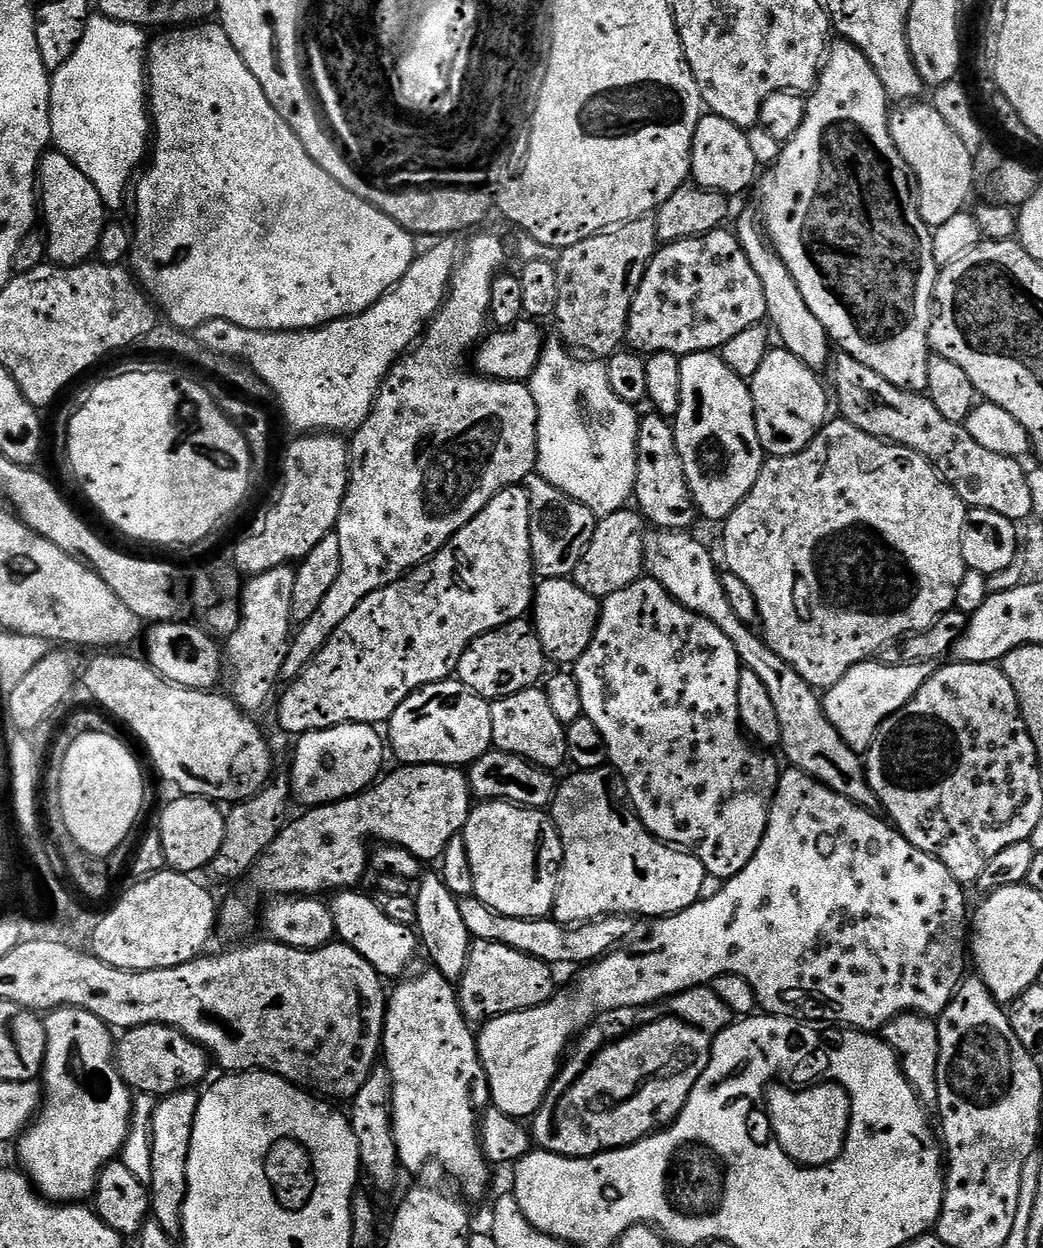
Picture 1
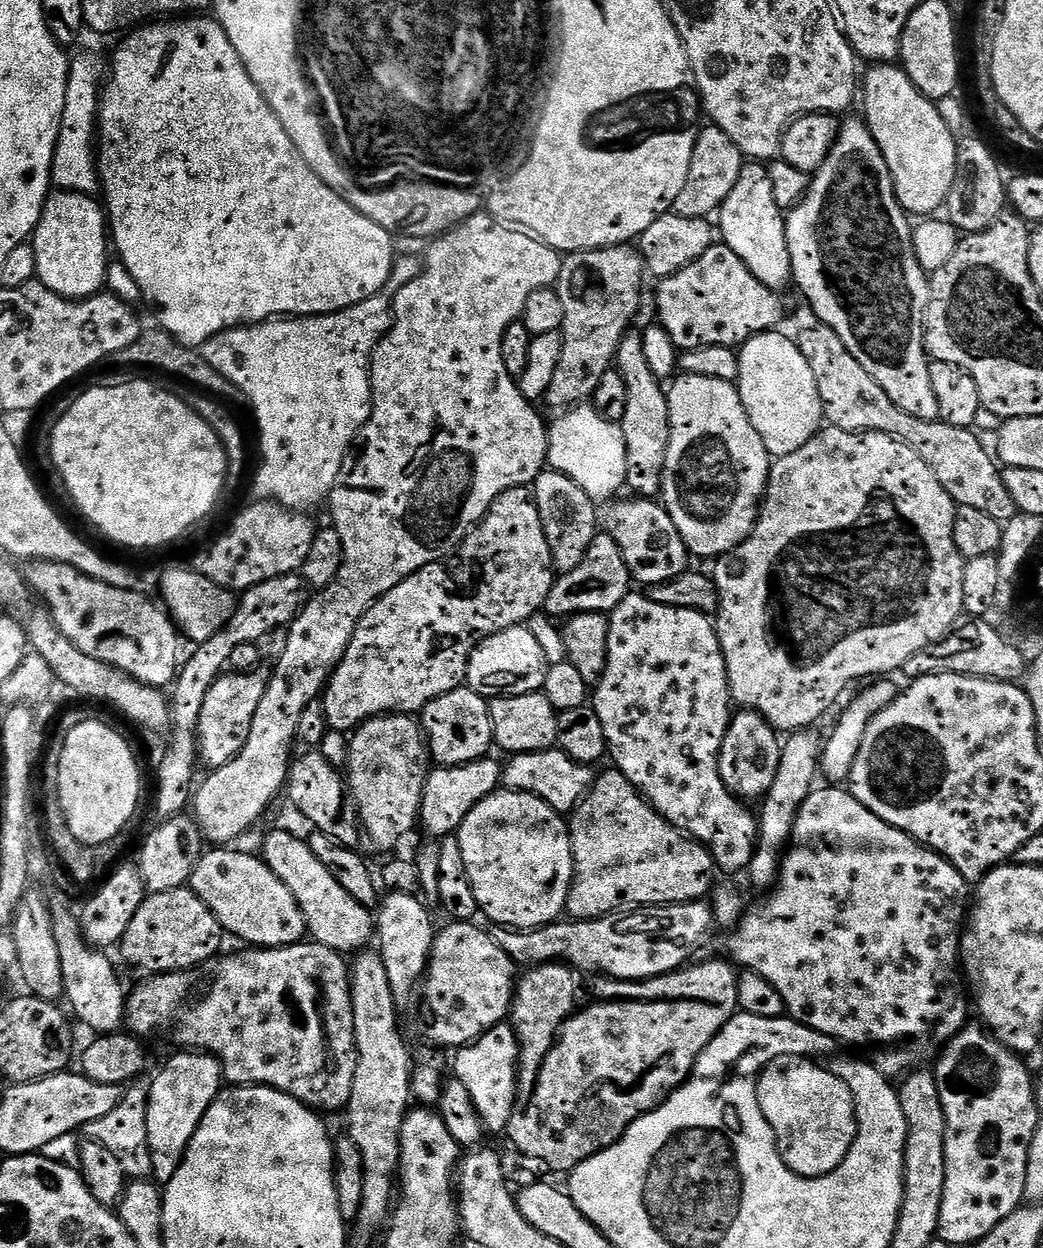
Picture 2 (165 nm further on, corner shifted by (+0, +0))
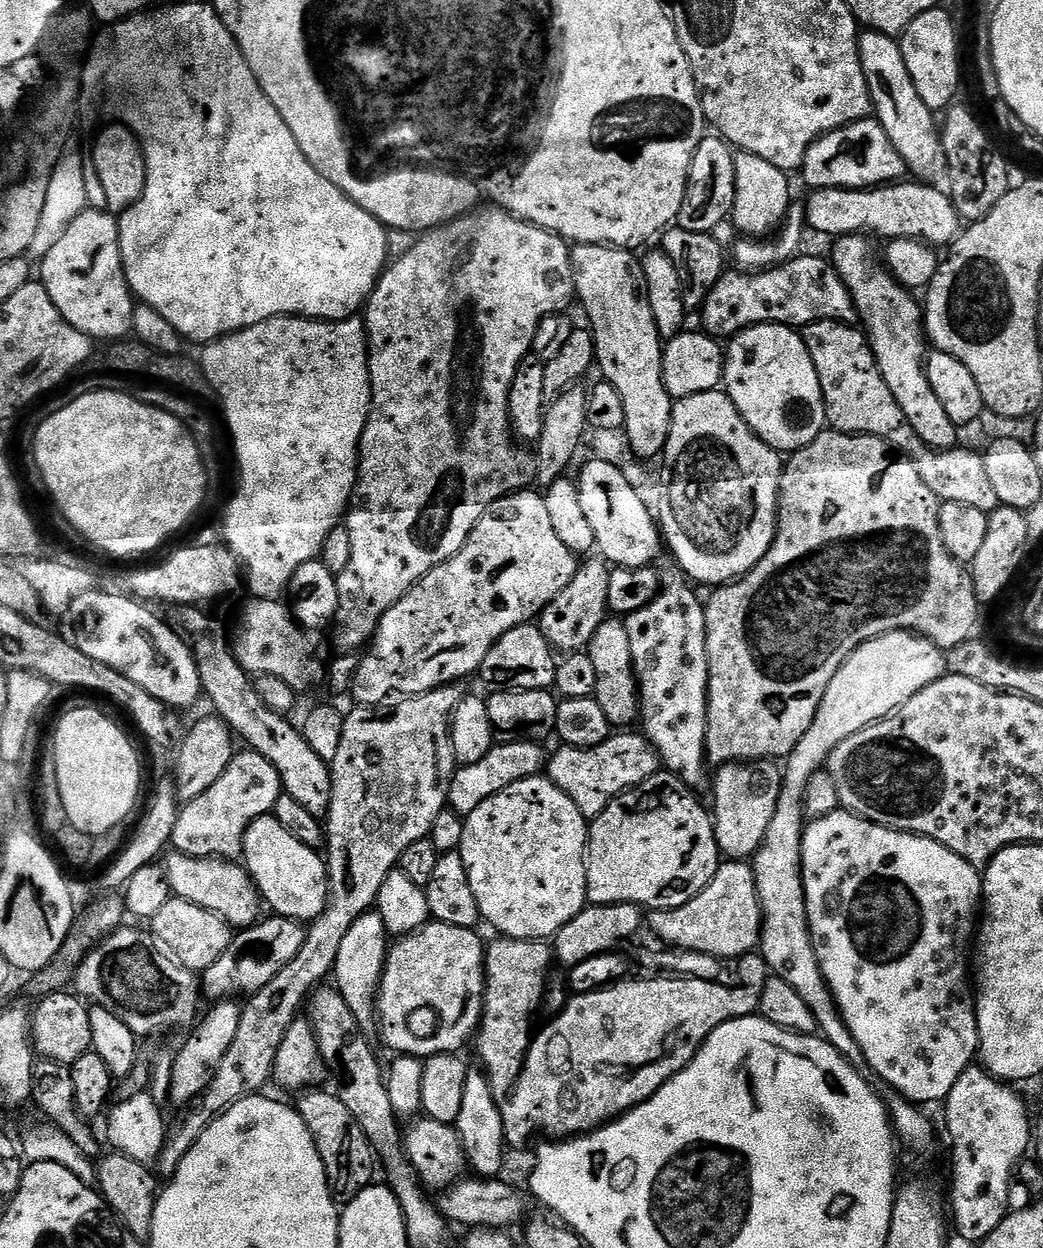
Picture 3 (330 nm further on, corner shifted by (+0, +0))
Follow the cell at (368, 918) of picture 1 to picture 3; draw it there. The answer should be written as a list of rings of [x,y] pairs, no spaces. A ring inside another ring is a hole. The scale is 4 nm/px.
[[[269,814],[258,818],[246,830],[244,835],[244,851],[242,853],[243,867],[247,868],[252,880],[256,883],[263,903],[272,907],[271,911],[278,916],[288,916],[291,920],[311,922],[322,914],[324,903],[328,901],[328,865],[325,857],[317,849],[306,846],[276,821]]]

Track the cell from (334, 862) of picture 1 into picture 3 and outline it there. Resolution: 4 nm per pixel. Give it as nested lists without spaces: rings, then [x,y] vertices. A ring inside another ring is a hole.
[[[509,739],[508,744],[497,743],[486,754],[486,758],[481,758],[479,762],[466,764],[457,767],[450,777],[450,787],[448,790],[448,804],[451,811],[459,812],[461,816],[467,817],[486,798],[506,790],[506,786],[514,786],[514,782],[522,782],[522,778],[539,776],[546,768],[546,752],[540,749],[539,743],[530,740]]]

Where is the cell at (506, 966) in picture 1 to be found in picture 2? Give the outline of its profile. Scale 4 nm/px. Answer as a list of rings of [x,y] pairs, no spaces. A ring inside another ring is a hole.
[[[448,922],[445,928],[441,927],[436,933],[436,940],[432,943],[432,953],[428,959],[428,970],[426,979],[423,981],[424,988],[424,1008],[428,1011],[428,1036],[436,1044],[441,1044],[444,1048],[452,1048],[451,1050],[459,1050],[466,1044],[471,1044],[477,1040],[482,1034],[486,1034],[486,1030],[490,1030],[494,1026],[505,1023],[509,1019],[512,1010],[512,1000],[516,997],[516,986],[518,983],[518,965],[516,961],[510,958],[510,954],[506,954],[506,950],[502,950],[502,946],[498,946],[498,942],[492,937],[491,931],[479,928],[476,922]]]

